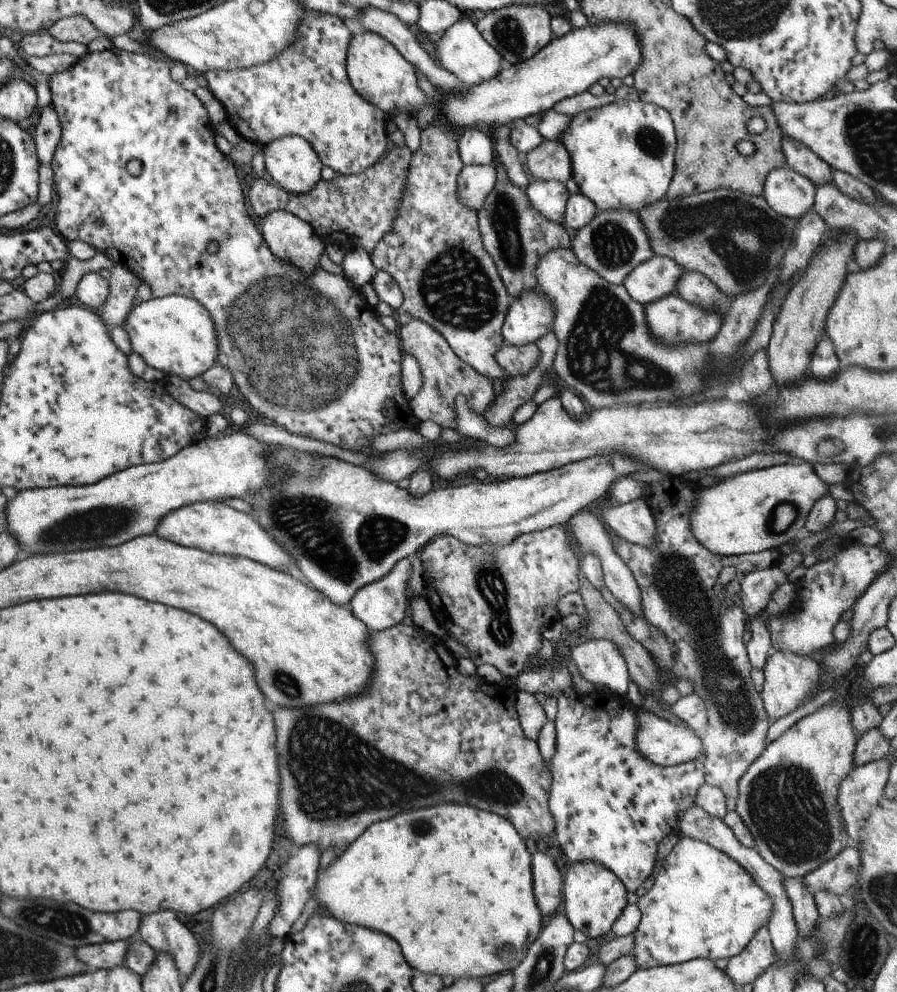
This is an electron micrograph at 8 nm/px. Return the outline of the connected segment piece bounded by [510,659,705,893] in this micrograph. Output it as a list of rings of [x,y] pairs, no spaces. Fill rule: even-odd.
[[[560,659],[553,664],[525,668],[510,680],[515,683],[515,692],[548,692],[557,702],[554,753],[547,766],[551,774],[547,810],[553,818],[553,834],[568,863],[593,860],[613,872],[626,892],[636,893],[652,873],[653,862],[661,850],[659,842],[669,834],[677,835],[677,812],[693,805],[697,790],[705,783],[703,764],[697,759],[673,767],[651,764],[635,750],[637,710],[603,689],[596,689],[594,694],[579,694],[570,680],[566,662]]]

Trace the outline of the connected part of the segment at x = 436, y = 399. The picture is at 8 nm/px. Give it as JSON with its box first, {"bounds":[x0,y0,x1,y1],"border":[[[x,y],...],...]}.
{"bounds":[395,320,495,428],"border":[[[409,320],[407,324],[401,325],[399,331],[395,333],[398,336],[403,355],[411,355],[415,358],[422,376],[421,388],[411,400],[408,400],[414,417],[420,422],[431,420],[441,427],[455,428],[453,400],[457,394],[467,398],[467,404],[475,414],[483,414],[495,398],[492,390],[493,381],[490,378],[478,374],[471,366],[467,366],[459,360],[441,334],[421,320]]]}

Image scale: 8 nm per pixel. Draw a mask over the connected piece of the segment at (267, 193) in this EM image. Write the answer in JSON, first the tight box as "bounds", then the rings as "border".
{"bounds":[247,145,411,256],"border":[[[390,145],[380,160],[363,172],[355,175],[336,174],[331,180],[320,179],[307,194],[293,194],[280,187],[267,184],[257,177],[248,178],[247,202],[256,216],[261,219],[273,210],[293,214],[307,222],[324,243],[333,243],[343,250],[363,248],[371,256],[375,244],[391,230],[391,224],[397,216],[397,206],[401,192],[407,182],[411,152],[406,148]]]}

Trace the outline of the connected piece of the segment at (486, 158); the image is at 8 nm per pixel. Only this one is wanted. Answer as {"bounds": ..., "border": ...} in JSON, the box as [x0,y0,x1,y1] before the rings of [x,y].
{"bounds":[457,127,493,165],"border":[[[479,127],[465,128],[457,139],[458,156],[465,165],[490,165],[493,160],[493,144],[487,130]]]}

